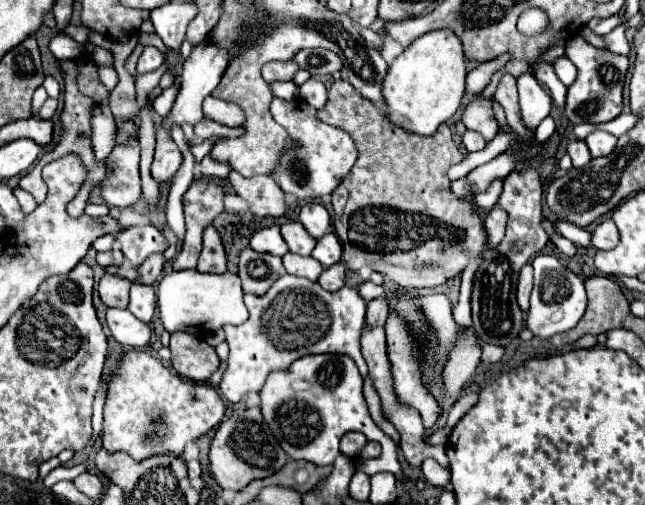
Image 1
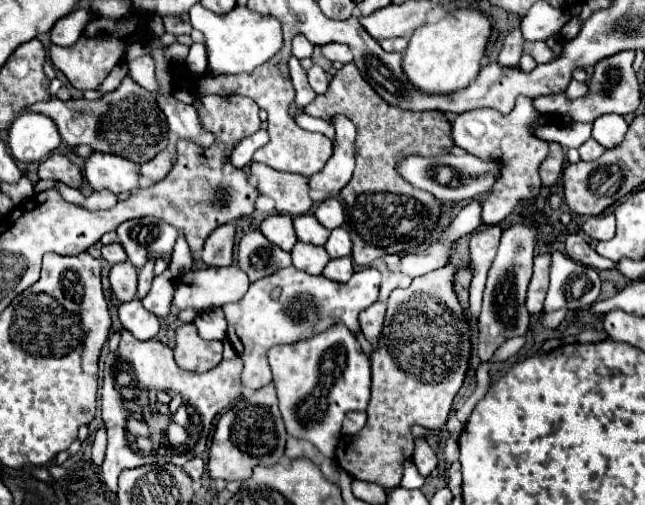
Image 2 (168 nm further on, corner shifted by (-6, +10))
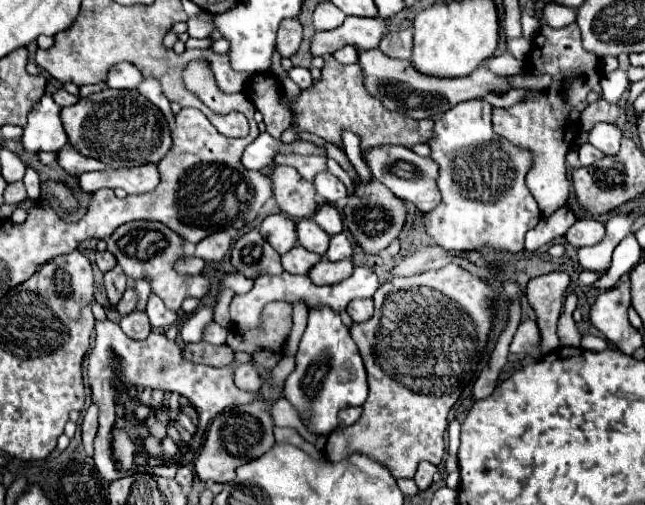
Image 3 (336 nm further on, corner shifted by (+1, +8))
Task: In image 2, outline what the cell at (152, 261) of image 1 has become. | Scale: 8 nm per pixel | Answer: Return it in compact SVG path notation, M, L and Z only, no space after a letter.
M148 260L144 264L144 268L138 270L138 294L136 294L138 300L142 300L146 296L146 292L152 286L152 280L154 280L154 260Z

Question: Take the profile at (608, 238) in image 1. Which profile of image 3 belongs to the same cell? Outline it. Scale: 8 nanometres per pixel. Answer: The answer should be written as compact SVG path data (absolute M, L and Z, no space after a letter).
M581 218L577 220L565 234L567 242L575 248L583 248L583 246L595 246L603 240L605 236L605 224L593 220L593 218Z

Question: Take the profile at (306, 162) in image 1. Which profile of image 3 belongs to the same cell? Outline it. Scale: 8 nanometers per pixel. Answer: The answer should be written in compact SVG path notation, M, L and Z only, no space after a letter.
M329 170L319 172L315 176L315 180L313 180L313 186L315 186L317 194L321 194L331 204L339 204L339 202L343 202L347 198L345 184L337 176L333 176Z

